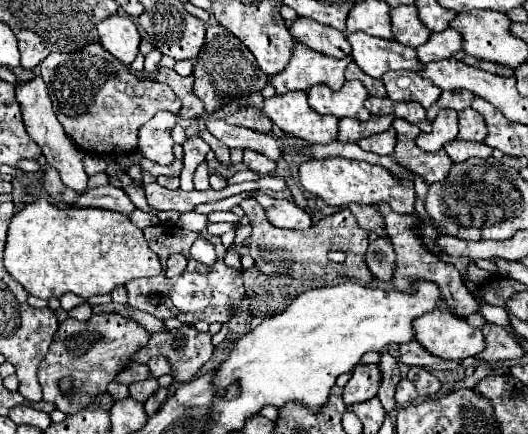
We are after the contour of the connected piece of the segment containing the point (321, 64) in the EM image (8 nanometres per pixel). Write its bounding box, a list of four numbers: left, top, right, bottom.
[269,43,351,93]

